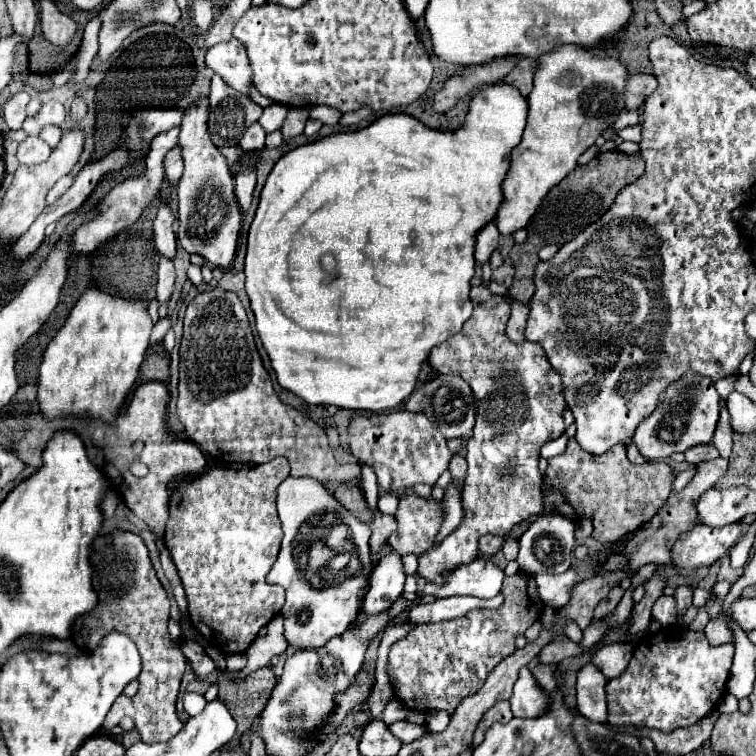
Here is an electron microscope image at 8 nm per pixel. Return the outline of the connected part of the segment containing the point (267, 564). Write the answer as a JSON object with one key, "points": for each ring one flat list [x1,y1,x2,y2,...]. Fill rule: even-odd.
{"points":[[285,457,257,467,223,469,213,467,195,479,183,481,169,499,169,521,165,529,165,545,175,561,183,581,189,615,197,631,203,633,223,653,241,653,257,637,259,629,267,625,283,607,285,591,279,585,267,585,265,575,277,561,279,545,283,539,281,523,277,517,277,487,289,477,289,463]]}

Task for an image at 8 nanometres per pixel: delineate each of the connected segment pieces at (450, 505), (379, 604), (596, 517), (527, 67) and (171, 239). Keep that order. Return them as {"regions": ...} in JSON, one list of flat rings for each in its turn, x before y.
{"regions":[[[453,485,447,487,445,491,445,499,443,499,443,523,441,523,441,529,435,537,435,545,439,545,447,535,451,535,463,521,465,513,463,513,463,507,461,507,461,489]],[[391,549,387,555,383,555,377,561,377,567,371,573,369,591,363,601,363,611,367,615,387,609,403,593,407,575,401,559,403,557,395,549]],[[569,439,563,455,549,459,545,481,553,493,543,501,543,513,559,513,567,517,591,517,593,537,611,545,637,527,647,523,671,493,673,473,665,461,633,465,627,459,625,445,615,445,609,453,589,455,575,439]],[[521,57,517,61,517,67,503,79,503,83,515,87,519,93,523,93,523,97,527,97,531,93,531,87,533,87,533,77,535,77,537,65,539,65,539,59]],[[165,191,159,195,161,199,161,205,159,205,159,211,157,211,157,219,155,219,155,249,159,253,163,253,165,257,173,259,175,257,175,249,177,249,177,241,175,241,175,233,173,233,173,213,167,205,167,197,165,197]]]}

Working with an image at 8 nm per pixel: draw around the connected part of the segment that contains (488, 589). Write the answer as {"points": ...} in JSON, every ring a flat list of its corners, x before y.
{"points":[[477,557,471,563,459,565,453,573,445,573,441,585,427,583,425,595,451,597,451,595,473,595,479,599,489,599,499,595,505,573,489,557]]}

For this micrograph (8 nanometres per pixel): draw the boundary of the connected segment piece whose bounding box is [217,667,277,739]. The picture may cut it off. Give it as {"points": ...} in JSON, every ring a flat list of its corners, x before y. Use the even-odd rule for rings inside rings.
{"points":[[273,667,261,669,257,673,253,673,243,687,235,685,231,679,223,677,219,679,219,699,225,701,229,713,233,715,233,719,239,725,239,735,237,739,241,739,247,731,253,729,253,721,255,717,263,711,267,699,271,697,273,687,277,685,277,677,273,673]]}

